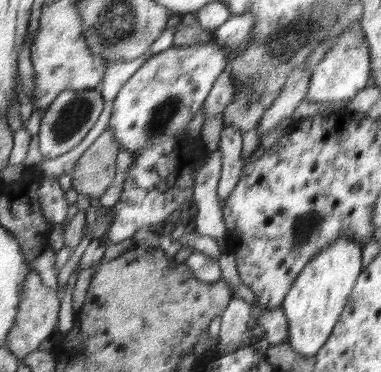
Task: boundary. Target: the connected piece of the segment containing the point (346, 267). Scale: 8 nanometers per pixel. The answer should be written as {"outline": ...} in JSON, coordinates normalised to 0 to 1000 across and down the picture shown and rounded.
{"outline":[[[898,634],[882,653],[840,675],[803,718],[803,734],[782,745],[772,788],[751,798],[751,820],[735,820],[759,868],[761,925],[782,949],[829,957],[874,895],[906,820],[924,793],[929,763],[955,728],[948,704],[950,664],[924,640]]]}

